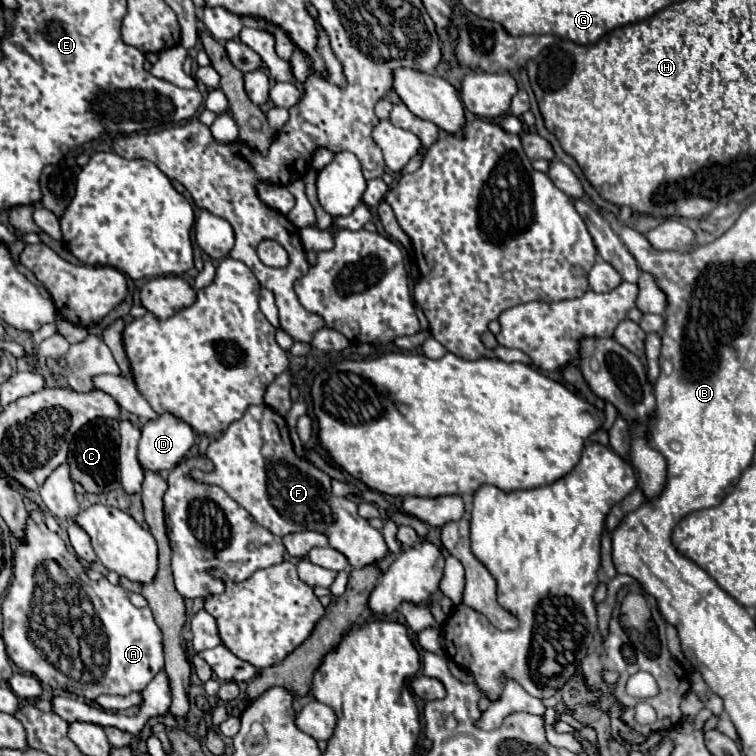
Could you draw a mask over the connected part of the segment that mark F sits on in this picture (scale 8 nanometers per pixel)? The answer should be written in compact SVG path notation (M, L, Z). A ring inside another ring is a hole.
M265 404L249 406L241 420L233 422L219 440L209 444L205 456L213 462L213 472L199 474L199 478L225 488L271 534L283 538L303 530L325 532L329 546L339 550L353 568L377 564L387 556L383 534L357 514L357 502L333 496L331 478L295 454L287 424L273 408ZM265 446L273 448L269 460L263 456Z

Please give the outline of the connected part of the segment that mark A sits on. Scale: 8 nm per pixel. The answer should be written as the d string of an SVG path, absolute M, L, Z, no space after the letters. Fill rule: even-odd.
M41 508L37 510L31 510L29 516L27 516L27 524L25 524L25 536L21 540L15 540L15 546L13 546L13 578L11 578L11 586L7 590L7 596L3 600L3 630L5 630L5 650L7 650L7 656L9 660L21 668L23 672L29 672L33 676L37 676L41 682L49 684L51 688L55 690L67 690L75 696L81 696L85 700L93 700L101 694L131 694L131 692L141 692L161 670L163 670L163 648L161 648L161 630L159 626L155 624L153 620L153 614L151 614L151 608L135 608L131 602L129 602L129 596L127 592L121 588L121 586L115 586L111 584L109 580L91 580L87 576L87 568L77 560L75 554L71 554L71 550L65 546L65 542L61 540L59 534L51 532L47 526L45 526L45 512Z

